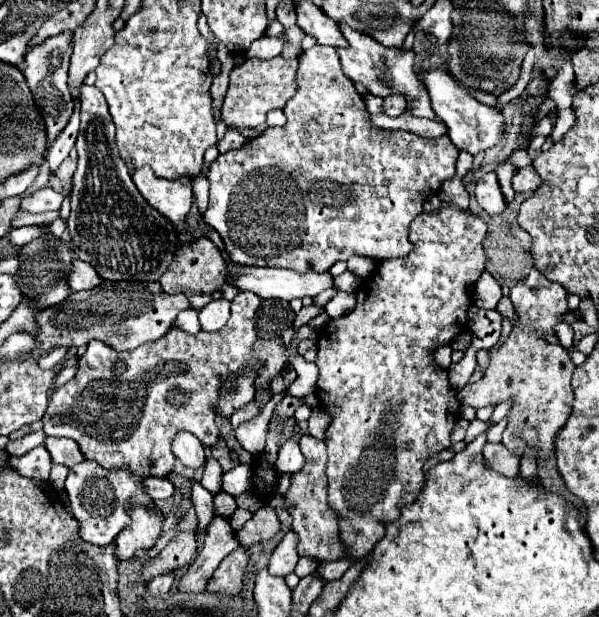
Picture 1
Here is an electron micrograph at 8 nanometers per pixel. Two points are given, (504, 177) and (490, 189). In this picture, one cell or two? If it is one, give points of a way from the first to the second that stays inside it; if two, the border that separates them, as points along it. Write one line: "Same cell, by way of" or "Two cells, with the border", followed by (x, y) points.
Two cells, with the border (494, 172), (497, 174), (498, 182), (500, 183), (500, 188), (502, 189), (502, 194), (504, 195), (504, 200), (506, 201), (507, 205)

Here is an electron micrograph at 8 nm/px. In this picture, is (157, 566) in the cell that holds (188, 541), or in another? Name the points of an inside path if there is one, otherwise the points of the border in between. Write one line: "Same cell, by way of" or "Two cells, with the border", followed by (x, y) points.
Same cell, by way of (175, 549)

